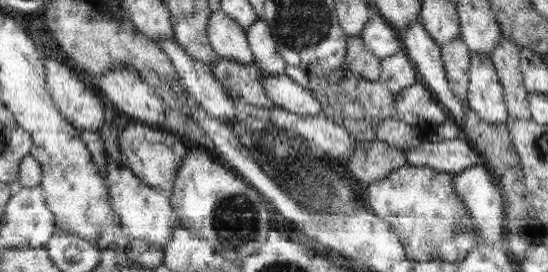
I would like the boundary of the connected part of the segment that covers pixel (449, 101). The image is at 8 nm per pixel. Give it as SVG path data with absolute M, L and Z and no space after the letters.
M418 16L405 31L403 46L407 56L415 65L419 82L422 82L434 94L434 98L453 118L462 130L465 109L464 104L453 94L444 69L440 46L431 38Z

